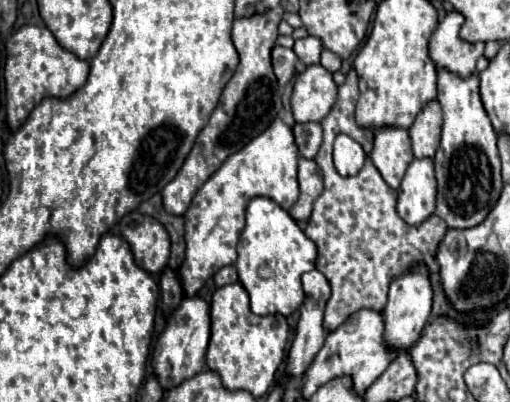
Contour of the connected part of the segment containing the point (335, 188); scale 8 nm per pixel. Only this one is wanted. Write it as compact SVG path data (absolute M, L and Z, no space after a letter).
M352 68L346 74L346 82L338 86L338 100L320 122L324 130L324 142L316 154L316 164L324 176L324 190L316 198L312 216L308 218L306 236L316 242L318 258L316 268L328 278L332 296L324 312L324 330L336 330L350 314L360 308L384 310L388 284L392 278L404 274L414 262L426 262L430 272L438 270L436 248L446 232L446 222L432 214L418 226L408 226L396 214L396 190L392 190L372 160L366 160L364 168L356 176L340 176L332 162L332 144L338 134L346 134L356 142L372 142L374 132L360 128L354 120L354 104L358 100L358 74Z

